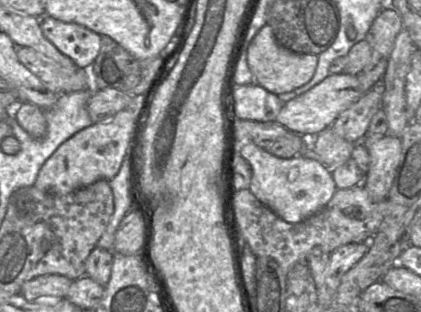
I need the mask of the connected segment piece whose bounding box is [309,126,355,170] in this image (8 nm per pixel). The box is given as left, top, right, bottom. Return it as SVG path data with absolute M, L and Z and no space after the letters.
M330 126L325 128L317 136L315 136L315 138L312 139L311 143L312 150L315 153L315 157L309 158L319 159L319 161L321 161L329 170L333 170L347 161L351 157L351 153L355 145L355 143L346 141L345 139L336 135Z

